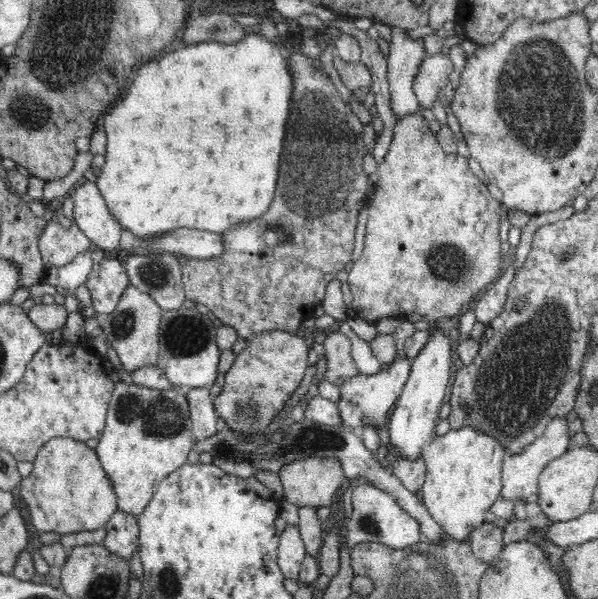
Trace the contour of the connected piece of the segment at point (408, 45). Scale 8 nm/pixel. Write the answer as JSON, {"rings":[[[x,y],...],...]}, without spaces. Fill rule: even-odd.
{"rings":[[[392,27],[392,37],[389,45],[389,56],[387,57],[387,80],[389,84],[390,105],[395,115],[413,114],[421,111],[416,93],[412,90],[415,75],[418,73],[420,62],[428,56],[425,51],[424,40],[413,40],[405,35],[406,30],[400,27]]]}

